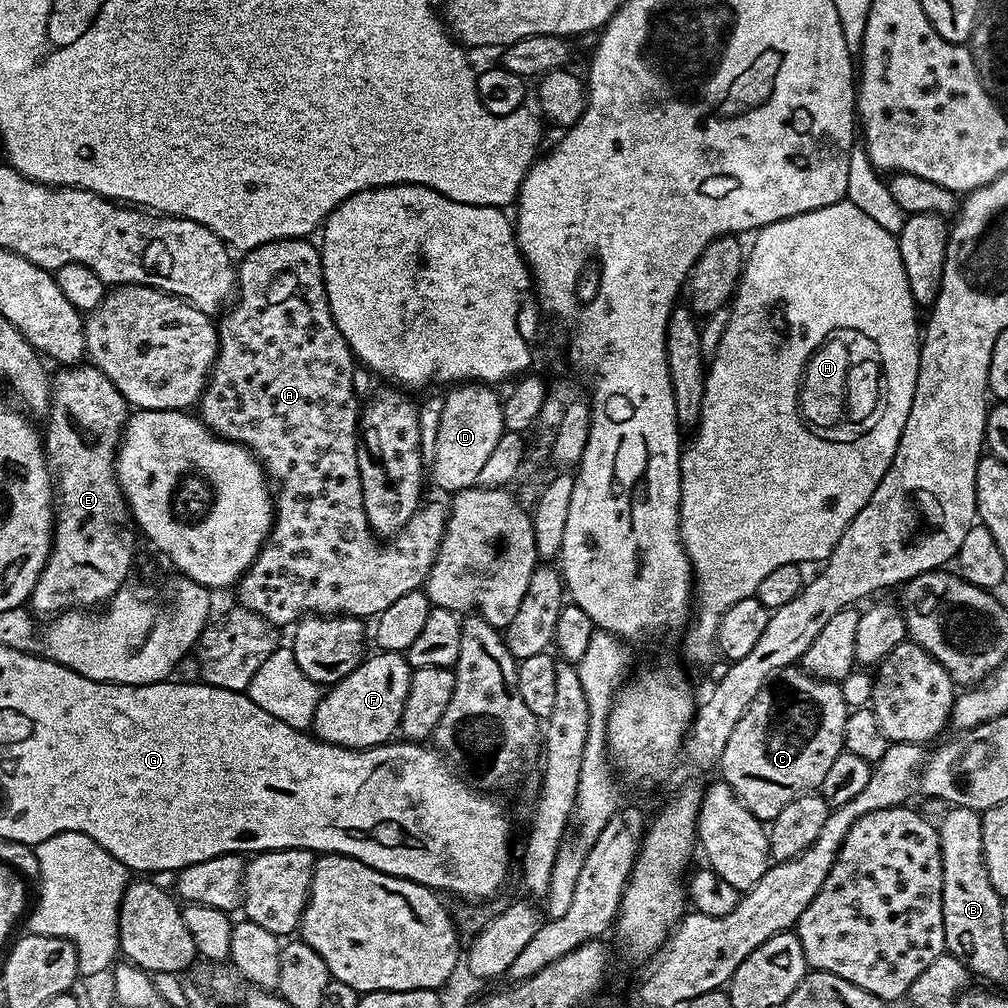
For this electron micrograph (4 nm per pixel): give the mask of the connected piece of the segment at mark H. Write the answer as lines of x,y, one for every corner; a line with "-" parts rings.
834,324
830,328
826,330
822,330
822,334
820,336
820,341
816,346
813,347
812,351
807,351
807,355
804,355
804,364
799,367
799,373
794,377
794,385
797,390
798,395
798,405
797,405
797,413
798,418
801,419
801,425
806,426
806,430
810,430
810,434
814,434
814,438
821,438
820,444
822,446
839,446
839,444
845,442
850,446
856,443
858,436
856,434
842,434
841,436
836,433
836,412
838,412
838,406
840,406
840,400
836,400
836,396
840,396
840,390
844,392
844,386
846,386
846,380
850,380
852,378
852,374
854,370
858,370
859,368
866,368
868,366
874,366
876,368
886,368
885,365
882,364
881,353
882,345
876,344
873,336
868,336
868,331
860,332
860,327
853,327
849,324

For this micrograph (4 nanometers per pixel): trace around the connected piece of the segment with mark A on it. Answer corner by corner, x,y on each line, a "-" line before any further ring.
308,238
271,240
269,244
263,244
243,253
241,260
244,261
239,261
236,274
238,291
235,293
234,303
219,317
219,319
221,318
218,320
220,345
216,351
216,361
212,364
212,371
208,374
208,383
205,384
204,392
198,401
200,421
224,440
233,440
235,444
243,444
259,460
271,491
274,493
274,519
269,538
256,555
256,561
249,566
240,583
234,588
234,593
236,592
237,598
240,599
237,600
239,607
250,609
254,614
266,618
273,626
295,625
305,614
375,618
380,615
382,610
386,610
386,606
398,602
398,598
402,598
402,594
421,591
435,564
435,558
439,553
439,544
447,529
449,514
449,509
444,504
442,506
425,503
412,515
410,522
406,522
404,529
387,542
377,539
372,528
368,525
366,510
362,502
362,482
358,470
360,449
358,447
358,406
356,410
358,399
354,392
352,373
354,357
346,338
342,338
332,317
324,285
324,267
320,261
320,250
315,243
312,245
312,242

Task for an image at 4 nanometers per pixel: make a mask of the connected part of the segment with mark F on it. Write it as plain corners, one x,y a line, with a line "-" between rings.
377,651
375,655
369,655
353,672
346,674
342,682
331,685
321,695
318,710
314,710
311,727
317,740
324,740
327,744
337,744
343,748
373,748
389,743
397,735
402,718
402,706
406,706
406,694
410,694
410,678
414,670
408,664
405,653

